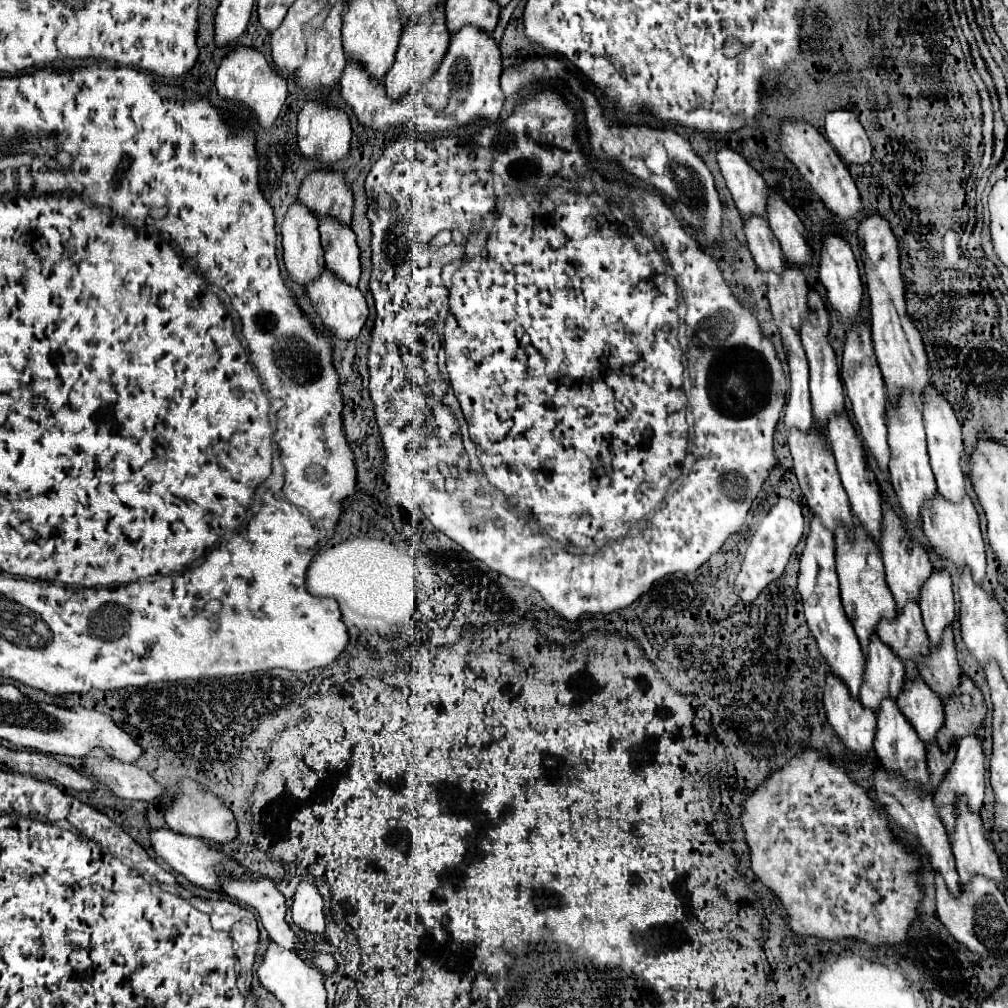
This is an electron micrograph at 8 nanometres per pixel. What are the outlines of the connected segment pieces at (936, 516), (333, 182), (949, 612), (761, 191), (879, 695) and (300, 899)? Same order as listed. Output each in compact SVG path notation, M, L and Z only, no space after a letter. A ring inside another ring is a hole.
M939 492L935 494L935 498L931 498L931 506L927 506L927 510L923 510L923 530L925 536L929 538L931 546L945 558L949 558L957 568L969 566L971 574L975 578L977 584L983 582L985 578L985 544L981 538L981 530L979 530L979 516L975 512L975 506L971 502L971 498L963 498L963 502L947 502L947 498L943 498Z
M313 170L299 190L299 200L307 204L317 216L331 214L341 222L351 222L353 216L353 194L339 170Z
M947 570L931 572L931 578L927 578L927 586L923 586L919 606L923 612L923 622L931 644L939 644L945 626L953 622L953 606L955 606L951 590L951 574Z
M731 148L717 150L717 164L741 214L765 214L767 184L749 162Z
M875 636L871 640L871 646L867 648L865 676L859 692L861 704L875 712L883 698L897 698L903 686L903 676L903 662L899 662L899 658L891 654L891 648L883 646L883 642L879 642L879 636Z
M301 880L297 884L293 896L293 920L309 934L323 936L325 934L325 916L323 916L323 898L317 886L309 880Z

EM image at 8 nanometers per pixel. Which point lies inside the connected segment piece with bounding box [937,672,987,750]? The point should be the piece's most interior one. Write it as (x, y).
(965, 711)

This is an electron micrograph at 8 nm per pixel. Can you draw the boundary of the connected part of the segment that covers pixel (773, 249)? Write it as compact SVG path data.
M743 218L743 228L747 236L749 250L763 272L781 272L783 270L783 252L779 240L771 232L769 224L763 218Z

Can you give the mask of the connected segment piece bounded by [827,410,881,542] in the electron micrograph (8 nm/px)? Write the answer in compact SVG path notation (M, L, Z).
M843 410L843 414L839 414L839 418L831 418L831 426L827 426L827 436L831 442L831 450L835 454L837 460L837 468L841 474L841 482L843 488L847 490L849 502L851 502L851 510L853 514L863 522L863 526L867 528L867 532L873 536L875 542L881 540L881 494L879 494L879 484L875 480L873 470L867 464L867 452L863 450L863 442L855 432L853 422L849 420L847 410Z

